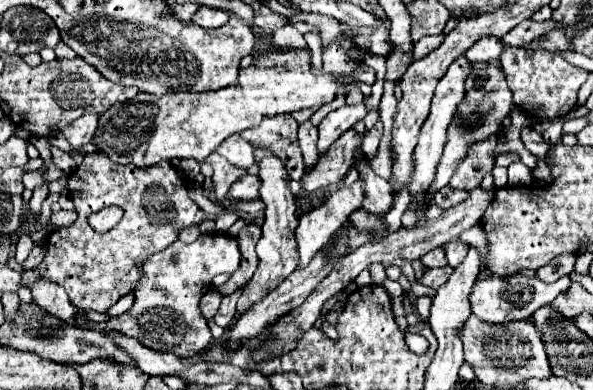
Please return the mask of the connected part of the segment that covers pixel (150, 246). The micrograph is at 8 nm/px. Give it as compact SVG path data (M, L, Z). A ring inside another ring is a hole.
M98 151L88 153L82 165L68 177L68 189L78 219L70 227L52 231L46 257L34 271L22 273L22 281L30 287L38 275L52 279L66 289L72 305L98 313L108 313L120 297L134 291L138 271L152 253L178 239L184 227L200 225L206 219L206 213L190 199L186 179L168 161L150 169L138 169L134 165L116 165ZM110 205L122 207L124 217L114 229L100 235L90 227L88 215Z

